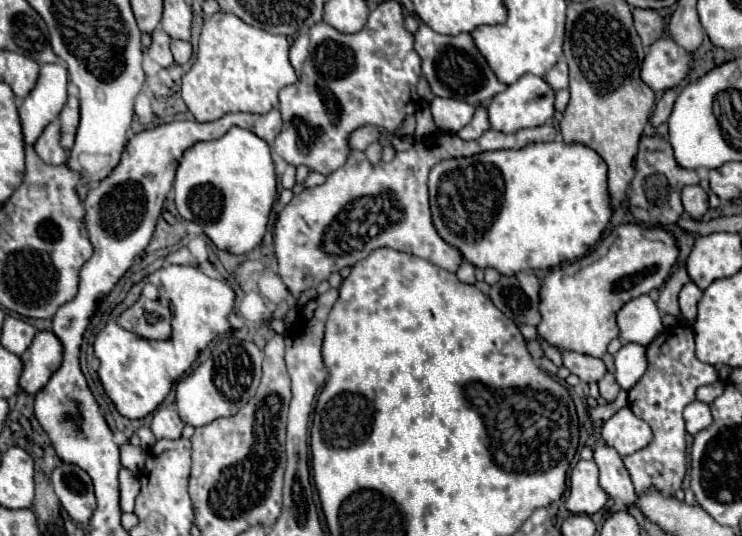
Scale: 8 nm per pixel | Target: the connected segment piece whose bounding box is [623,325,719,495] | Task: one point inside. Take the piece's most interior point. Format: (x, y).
(674, 373)

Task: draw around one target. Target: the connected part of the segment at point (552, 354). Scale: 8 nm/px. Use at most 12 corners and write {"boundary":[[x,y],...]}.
{"boundary":[[540,340],[545,355],[558,367],[563,365],[560,352]]}

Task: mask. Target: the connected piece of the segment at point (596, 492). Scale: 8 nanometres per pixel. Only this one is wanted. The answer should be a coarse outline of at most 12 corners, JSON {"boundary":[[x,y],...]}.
{"boundary":[[593,461],[571,471],[565,507],[571,513],[597,513],[607,493]]}

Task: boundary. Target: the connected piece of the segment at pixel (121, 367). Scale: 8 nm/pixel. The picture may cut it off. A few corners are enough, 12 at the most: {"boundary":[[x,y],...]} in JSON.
{"boundary":[[191,265],[147,281],[171,301],[171,337],[149,341],[111,313],[95,337],[99,379],[141,419],[217,335],[235,291]]}

